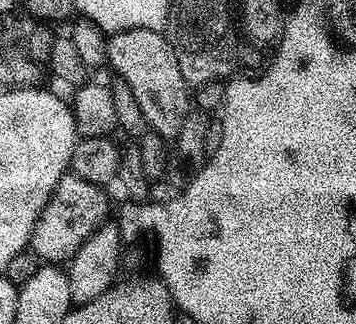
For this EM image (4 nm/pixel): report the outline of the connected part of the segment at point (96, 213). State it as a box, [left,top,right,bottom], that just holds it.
[29,174,108,262]

